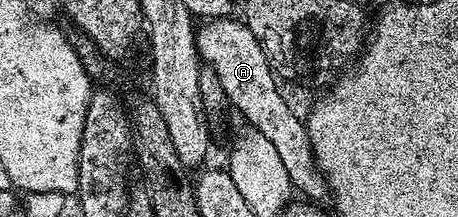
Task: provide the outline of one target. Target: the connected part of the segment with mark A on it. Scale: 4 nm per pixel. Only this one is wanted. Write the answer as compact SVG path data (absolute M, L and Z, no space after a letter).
M234 17L205 20L195 30L195 45L199 58L216 70L227 102L236 107L246 119L247 126L254 127L273 144L283 166L288 172L293 188L310 201L327 198L326 178L314 161L314 150L307 135L305 122L297 117L289 103L282 97L277 78L264 57L259 42L243 20Z

